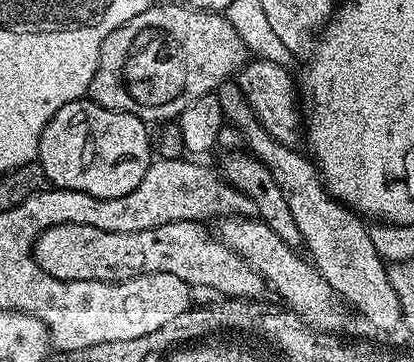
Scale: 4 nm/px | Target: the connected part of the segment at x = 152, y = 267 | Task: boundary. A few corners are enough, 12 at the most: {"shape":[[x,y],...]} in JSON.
{"shape":[[200,222],[60,224],[34,259],[65,282],[171,274],[226,298],[261,275]]}

